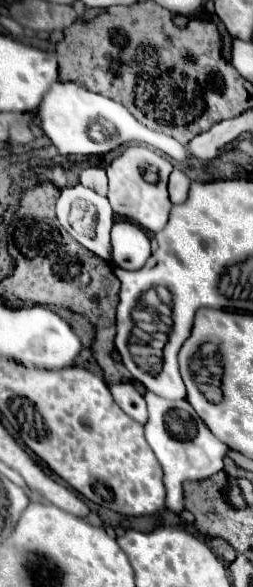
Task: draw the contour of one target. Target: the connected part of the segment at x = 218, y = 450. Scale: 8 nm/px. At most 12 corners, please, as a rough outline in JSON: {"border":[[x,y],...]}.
{"border":[[146,393],[146,441],[164,469],[166,507],[182,483],[222,471],[234,449],[186,399]]}

